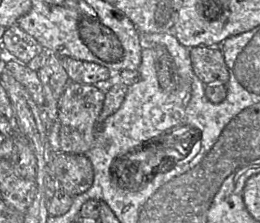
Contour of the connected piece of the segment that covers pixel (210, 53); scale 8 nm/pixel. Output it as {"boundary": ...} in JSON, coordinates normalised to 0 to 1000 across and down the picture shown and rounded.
{"boundary":[[[750,206],[727,215],[746,327],[788,377],[854,372],[881,359],[881,314],[842,211]]]}

